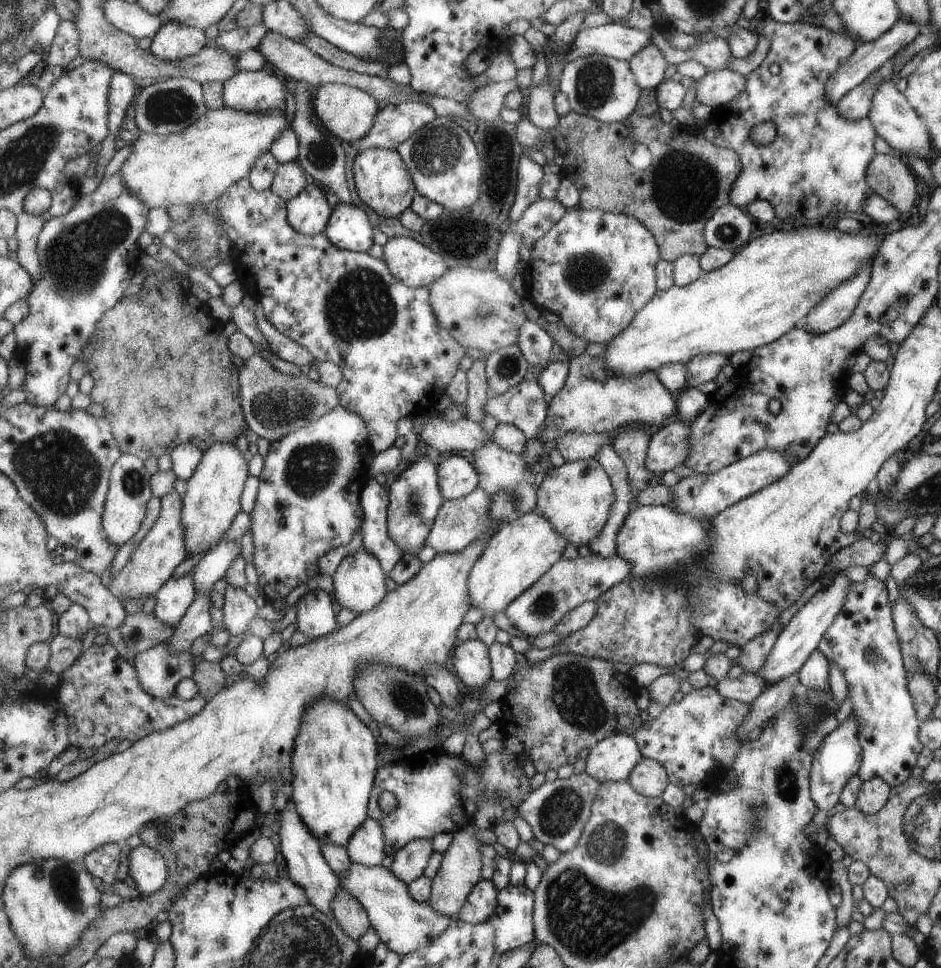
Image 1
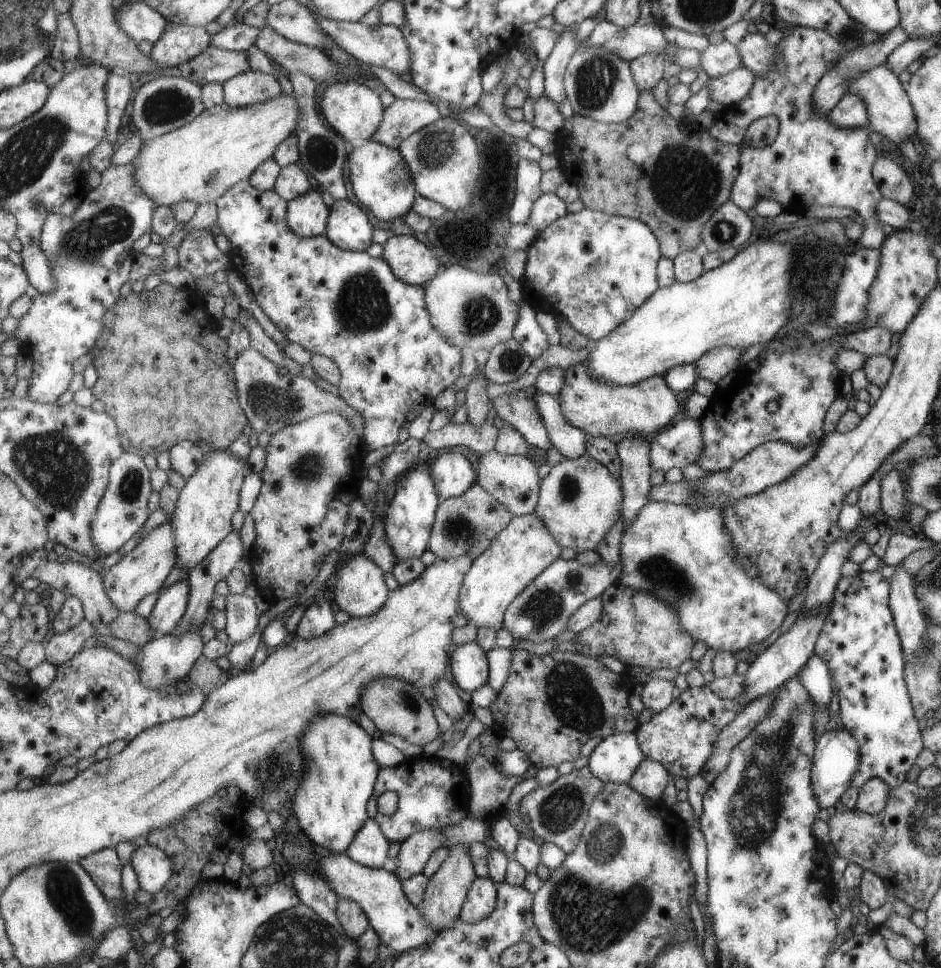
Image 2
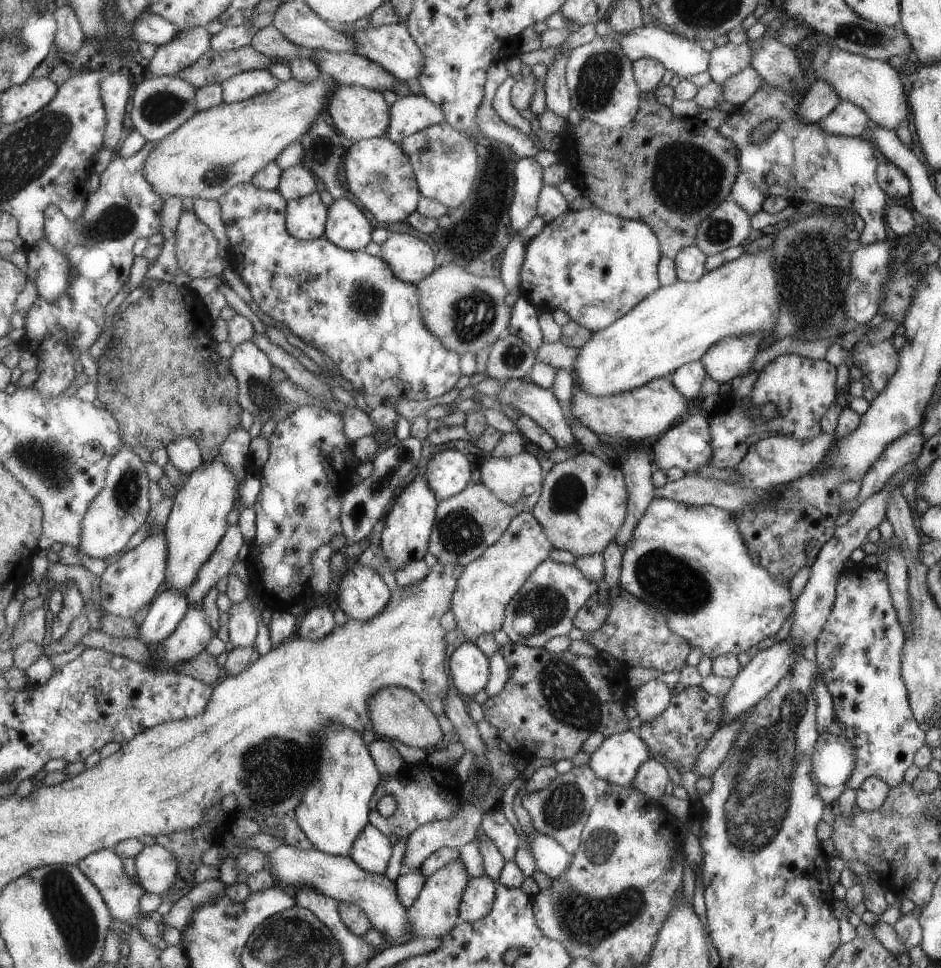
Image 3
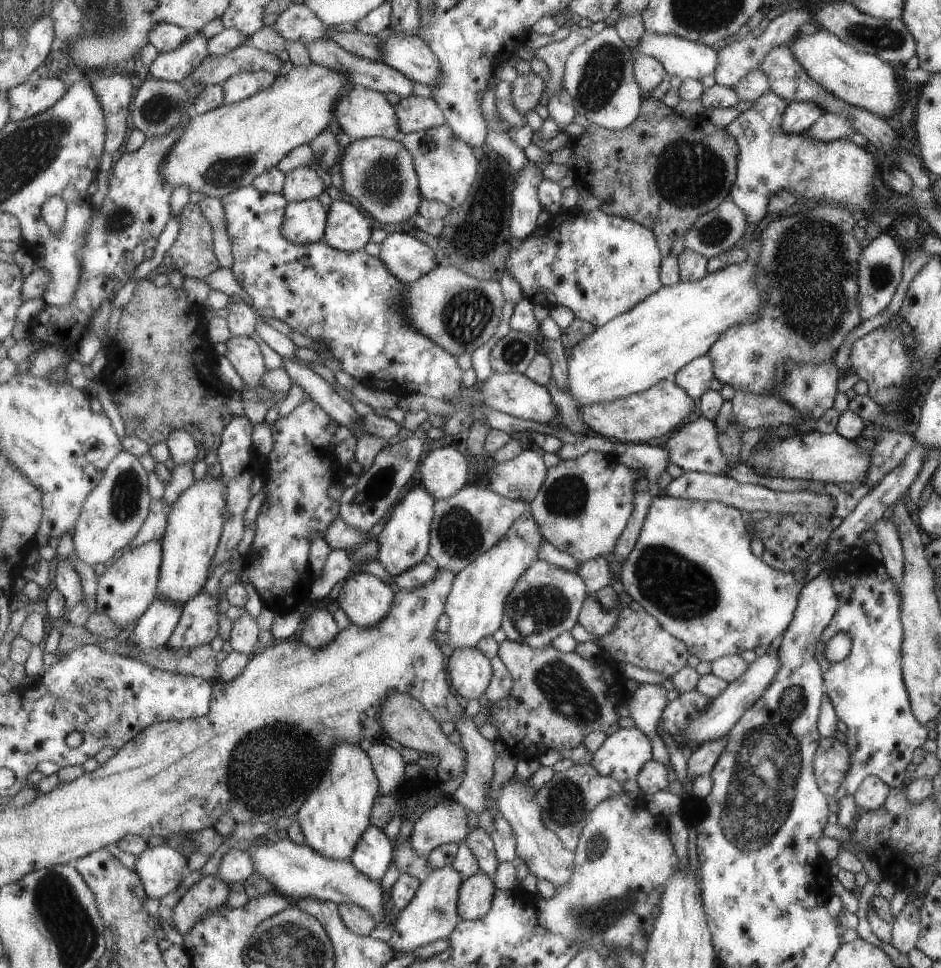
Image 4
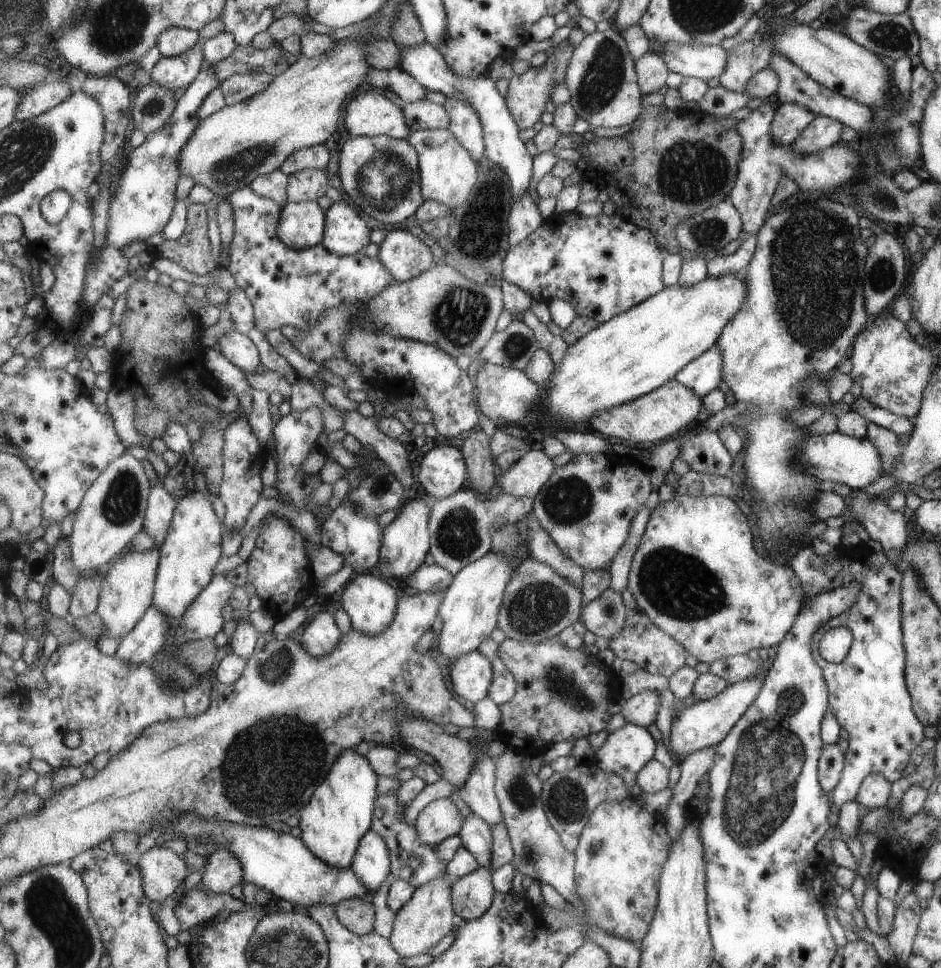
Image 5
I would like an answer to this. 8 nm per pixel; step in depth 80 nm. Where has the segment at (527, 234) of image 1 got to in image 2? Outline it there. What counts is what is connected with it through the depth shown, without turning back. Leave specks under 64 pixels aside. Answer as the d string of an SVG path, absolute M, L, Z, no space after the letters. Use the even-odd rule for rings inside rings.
M543 193L535 202L528 222L535 233L541 234L553 222L567 214L567 203L557 193Z

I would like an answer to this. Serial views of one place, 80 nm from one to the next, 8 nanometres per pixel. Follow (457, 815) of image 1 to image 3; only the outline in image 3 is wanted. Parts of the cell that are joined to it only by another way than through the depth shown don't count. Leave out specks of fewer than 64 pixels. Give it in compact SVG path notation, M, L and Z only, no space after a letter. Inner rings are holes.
M427 761L416 765L405 764L400 773L394 777L385 777L377 787L370 802L370 823L388 836L395 834L400 838L408 837L414 830L428 822L453 818L463 805L462 786L459 781L456 782L454 774L429 765ZM385 794L390 794L397 802L395 812L387 818L381 816L377 810L377 804Z

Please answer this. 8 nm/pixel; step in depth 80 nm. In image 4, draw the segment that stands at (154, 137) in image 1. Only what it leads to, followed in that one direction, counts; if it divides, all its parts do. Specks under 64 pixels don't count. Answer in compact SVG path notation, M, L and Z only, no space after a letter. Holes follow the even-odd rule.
M311 63L308 67L292 64L286 75L276 78L273 86L259 91L245 100L223 104L216 109L193 117L182 137L172 146L172 152L164 160L164 179L174 187L184 186L189 192L200 192L206 197L222 199L232 191L251 185L266 170L278 166L286 154L298 146L310 142L328 128L335 115L337 102L351 88L350 79L340 71Z

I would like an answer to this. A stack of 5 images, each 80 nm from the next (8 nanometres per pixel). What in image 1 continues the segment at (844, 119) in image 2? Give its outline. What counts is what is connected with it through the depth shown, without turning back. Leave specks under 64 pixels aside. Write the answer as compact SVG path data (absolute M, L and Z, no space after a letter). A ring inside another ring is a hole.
M890 59L885 60L879 69L869 74L861 84L857 84L852 90L849 90L835 106L837 114L845 120L861 120L868 116L871 94L877 88L879 80L889 80L893 74L893 62Z

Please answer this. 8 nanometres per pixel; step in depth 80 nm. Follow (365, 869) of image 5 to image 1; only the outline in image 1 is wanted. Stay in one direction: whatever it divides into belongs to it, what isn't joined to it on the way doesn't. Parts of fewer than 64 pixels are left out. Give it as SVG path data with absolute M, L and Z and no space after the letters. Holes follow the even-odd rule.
M369 817L346 846L350 861L369 867L381 866L387 855L384 828L377 819Z

